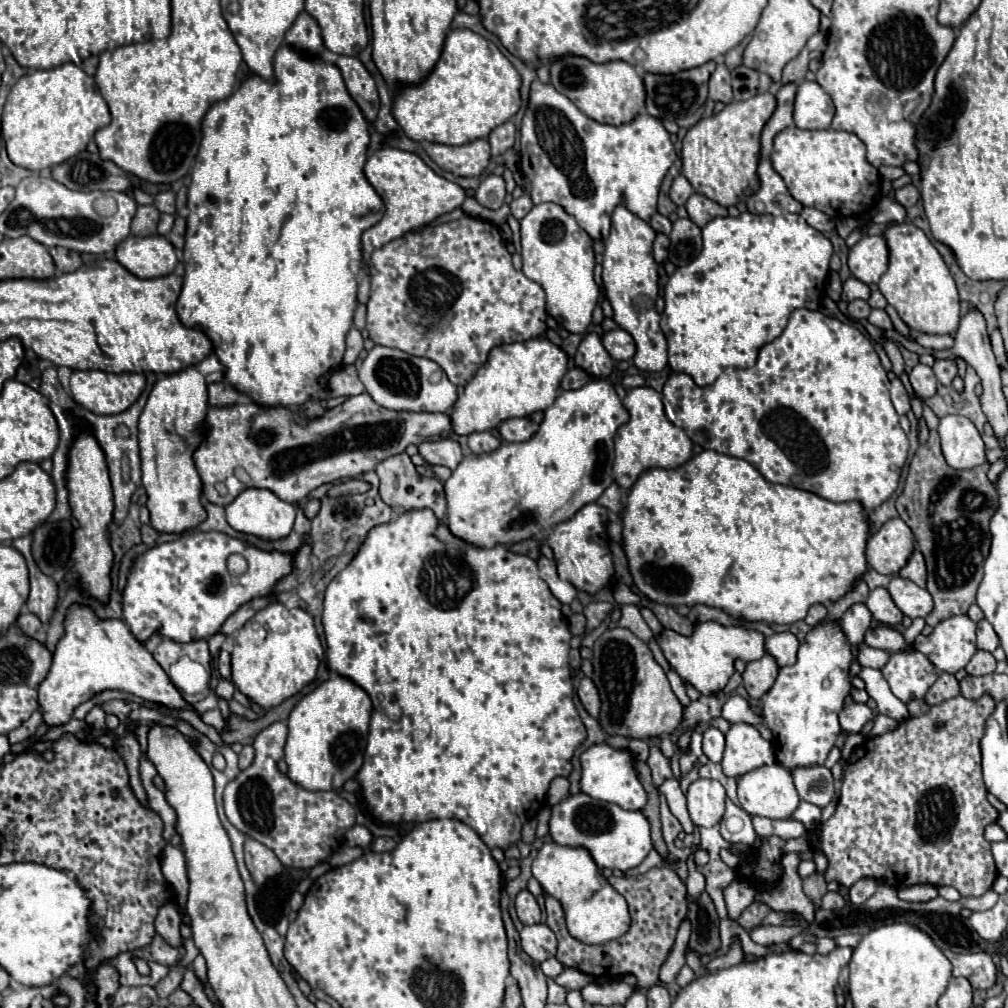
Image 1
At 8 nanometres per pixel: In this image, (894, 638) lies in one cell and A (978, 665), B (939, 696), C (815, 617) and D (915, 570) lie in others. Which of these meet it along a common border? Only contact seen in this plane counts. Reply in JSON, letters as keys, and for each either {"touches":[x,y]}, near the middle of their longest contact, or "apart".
{"A":"apart","B":"apart","C":"apart","D":"apart"}

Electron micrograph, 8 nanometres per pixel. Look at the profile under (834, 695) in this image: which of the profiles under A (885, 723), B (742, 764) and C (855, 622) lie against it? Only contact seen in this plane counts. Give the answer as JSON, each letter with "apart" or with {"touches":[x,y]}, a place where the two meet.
{"A":"apart","B":{"touches":[774,751]},"C":{"touches":[845,636]}}

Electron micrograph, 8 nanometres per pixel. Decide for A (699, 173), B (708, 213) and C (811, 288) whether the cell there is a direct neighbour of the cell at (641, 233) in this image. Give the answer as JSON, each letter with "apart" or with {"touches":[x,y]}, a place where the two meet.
{"A":"apart","B":"apart","C":{"touches":[665,339]}}

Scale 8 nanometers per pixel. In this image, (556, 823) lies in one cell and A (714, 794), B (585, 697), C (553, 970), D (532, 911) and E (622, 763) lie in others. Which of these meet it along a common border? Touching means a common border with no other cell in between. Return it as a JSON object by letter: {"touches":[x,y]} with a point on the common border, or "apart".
{"A":"apart","B":"apart","C":"apart","D":"apart","E":{"touches":[609,801]}}

